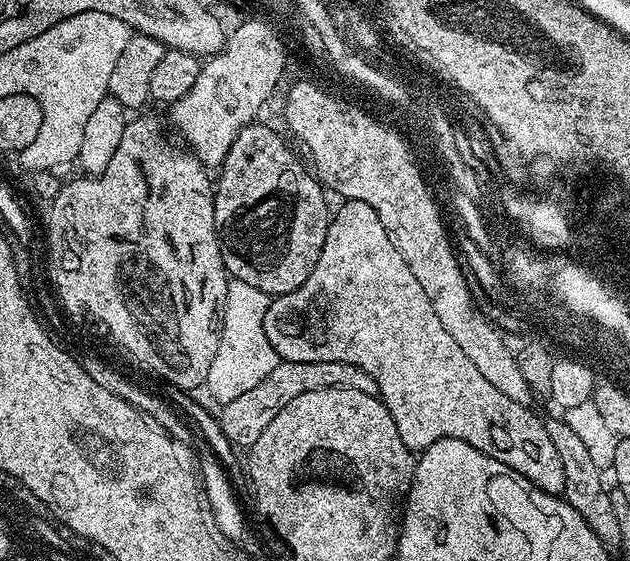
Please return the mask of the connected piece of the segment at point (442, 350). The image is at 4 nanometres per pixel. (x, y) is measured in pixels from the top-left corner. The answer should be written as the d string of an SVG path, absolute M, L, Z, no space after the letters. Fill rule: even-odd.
M344 200L342 204L336 213L334 210L330 214L325 243L309 279L305 279L297 291L274 298L272 309L262 310L265 335L269 343L273 343L273 351L284 361L340 361L368 373L373 383L377 383L379 397L389 415L393 415L393 423L397 423L401 443L412 451L425 450L446 437L461 439L469 443L469 447L477 447L477 451L497 459L497 463L513 467L513 471L522 474L541 491L562 494L565 471L553 447L553 439L549 439L544 418L539 418L534 408L513 403L509 395L501 395L501 391L473 367L465 351L461 351L449 331L441 327L441 319L433 312L429 295L425 295L421 283L417 283L413 271L409 271L409 263L405 263L401 251L393 247L393 239L389 239L389 231L385 231L385 223L381 223L377 211L373 211L369 203L360 201Z

